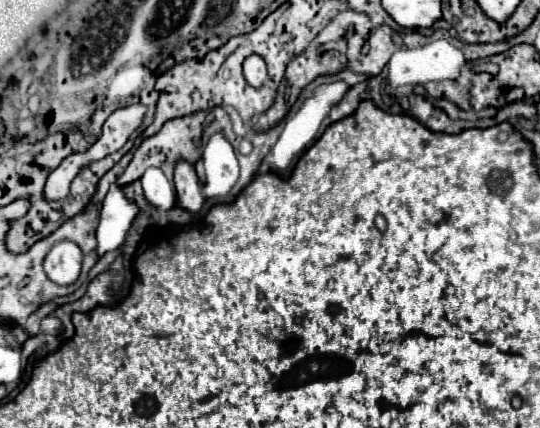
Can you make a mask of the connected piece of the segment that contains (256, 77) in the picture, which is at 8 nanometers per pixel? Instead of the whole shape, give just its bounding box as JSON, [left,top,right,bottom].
[243,56,267,88]

